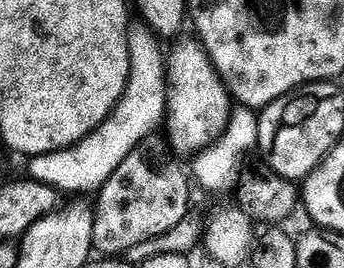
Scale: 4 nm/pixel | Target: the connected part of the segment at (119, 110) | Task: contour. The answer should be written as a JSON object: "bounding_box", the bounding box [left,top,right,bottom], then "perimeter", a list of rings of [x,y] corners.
{"bounding_box":[28,23,169,194],"perimeter":[[[133,23],[129,27],[129,58],[131,71],[129,82],[121,102],[113,108],[113,114],[104,121],[89,137],[84,137],[78,145],[61,149],[58,153],[47,153],[44,157],[34,157],[28,162],[28,176],[32,180],[50,185],[62,194],[96,194],[101,186],[111,179],[111,175],[141,144],[162,128],[167,117],[169,83],[167,80],[167,53],[161,50],[162,38],[158,37],[148,25]]]}

